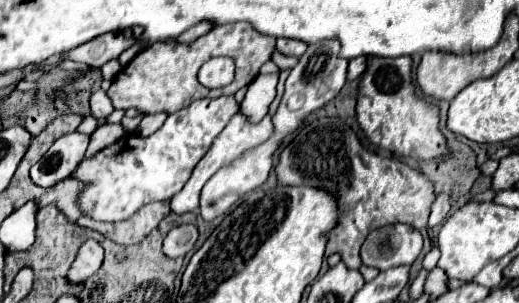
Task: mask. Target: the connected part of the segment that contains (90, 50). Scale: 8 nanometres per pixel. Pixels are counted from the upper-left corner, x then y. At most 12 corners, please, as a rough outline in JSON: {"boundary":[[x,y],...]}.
{"boundary":[[121,32],[97,36],[67,58],[101,68],[137,40]]}

